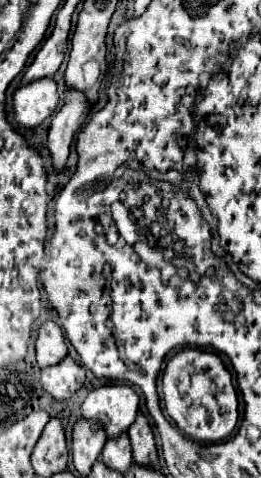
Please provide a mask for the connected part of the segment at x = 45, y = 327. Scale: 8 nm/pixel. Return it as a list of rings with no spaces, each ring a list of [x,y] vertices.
[[[53,321],[41,323],[37,329],[35,349],[37,349],[37,363],[41,369],[49,365],[57,365],[67,355],[67,345],[61,327]]]

